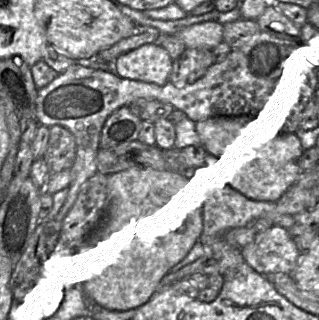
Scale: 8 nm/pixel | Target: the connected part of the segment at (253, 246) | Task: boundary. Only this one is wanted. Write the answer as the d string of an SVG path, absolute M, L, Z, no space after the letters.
M275 224L259 232L251 243L240 250L244 260L262 275L290 275L301 253L288 230Z

